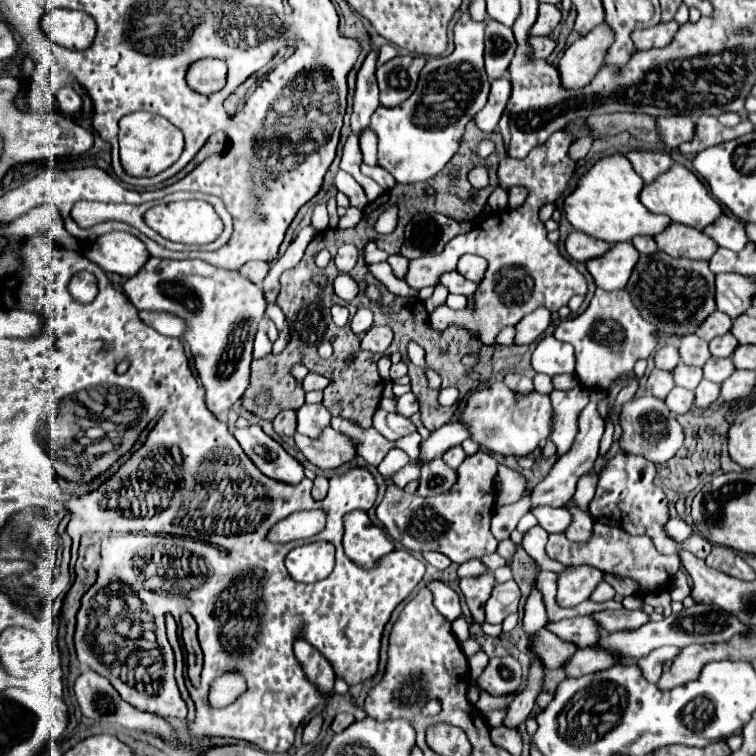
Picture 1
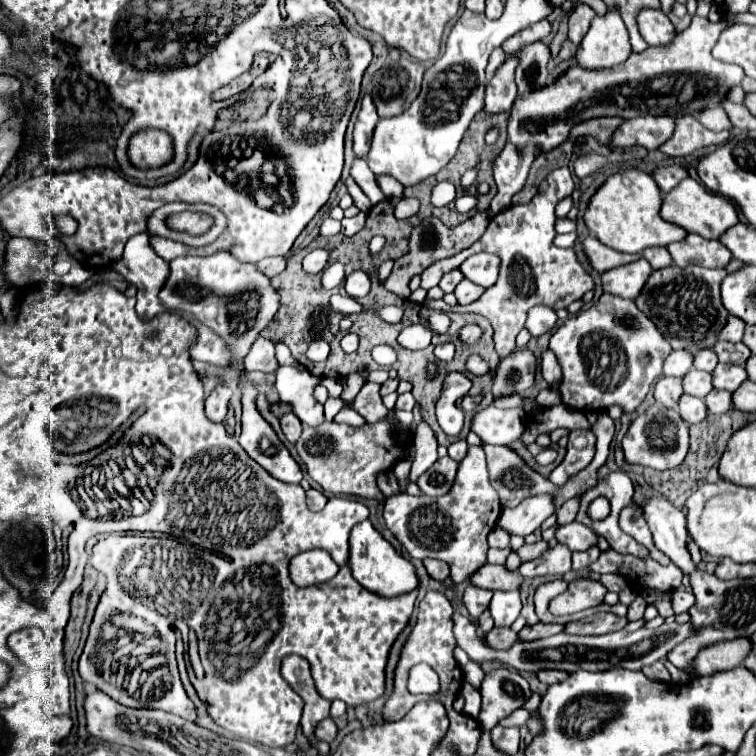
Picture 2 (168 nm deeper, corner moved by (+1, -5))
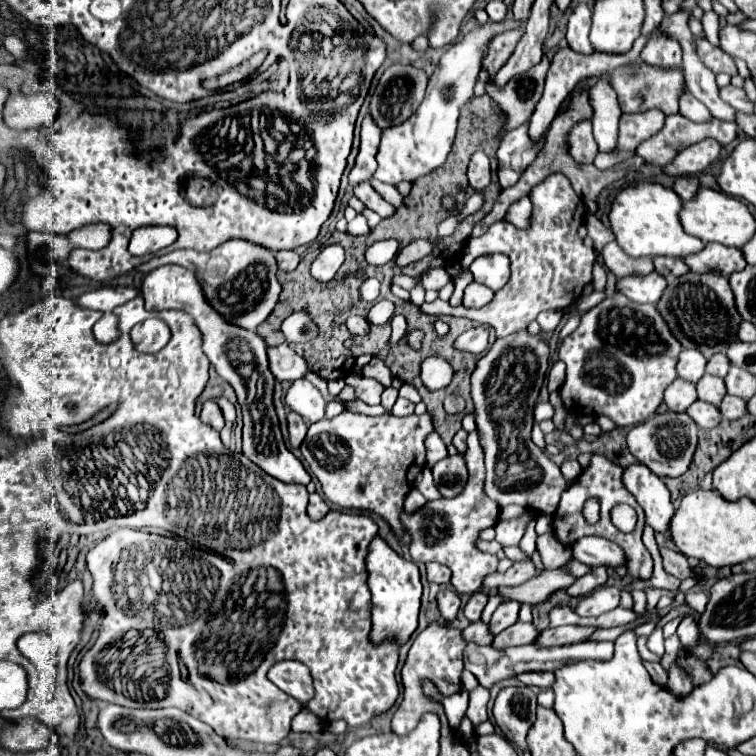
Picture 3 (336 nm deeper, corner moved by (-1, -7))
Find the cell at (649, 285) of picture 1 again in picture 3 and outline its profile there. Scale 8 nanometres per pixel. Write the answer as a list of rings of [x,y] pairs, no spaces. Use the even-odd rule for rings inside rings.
[[[688,272],[676,280],[672,280],[668,284],[668,288],[664,290],[660,302],[656,304],[660,314],[664,316],[664,320],[668,322],[672,334],[682,342],[684,348],[696,348],[700,350],[706,358],[710,358],[712,354],[718,354],[718,352],[726,352],[726,346],[730,346],[736,338],[738,338],[738,326],[742,322],[736,306],[734,306],[734,294],[728,286],[728,278],[726,276],[720,276],[720,274],[694,274],[694,272]]]

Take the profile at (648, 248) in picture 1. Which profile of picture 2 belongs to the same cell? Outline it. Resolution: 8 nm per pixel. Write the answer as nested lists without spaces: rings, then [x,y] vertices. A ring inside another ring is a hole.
[[[648,248],[648,250],[642,252],[642,256],[650,262],[650,266],[652,266],[654,270],[666,268],[666,266],[672,264],[672,258],[670,258],[670,254],[666,252],[666,248]]]

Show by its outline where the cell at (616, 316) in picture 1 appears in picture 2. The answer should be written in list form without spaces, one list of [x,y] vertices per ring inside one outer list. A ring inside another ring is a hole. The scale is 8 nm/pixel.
[[[602,294],[594,306],[578,312],[576,316],[570,316],[552,334],[550,348],[558,356],[564,372],[564,380],[560,384],[562,402],[580,412],[606,410],[612,404],[620,404],[624,412],[634,412],[642,404],[654,380],[662,378],[662,362],[672,352],[670,344],[656,330],[656,326],[636,308],[634,300],[624,300],[612,294]]]

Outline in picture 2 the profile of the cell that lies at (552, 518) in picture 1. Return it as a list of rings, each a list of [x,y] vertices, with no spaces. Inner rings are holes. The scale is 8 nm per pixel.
[[[570,522],[570,524],[558,524],[556,540],[560,544],[566,544],[570,550],[586,550],[596,544],[596,534],[580,522]]]

